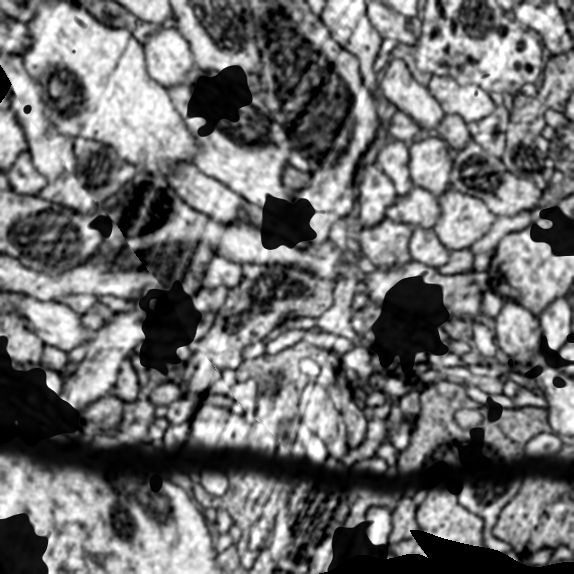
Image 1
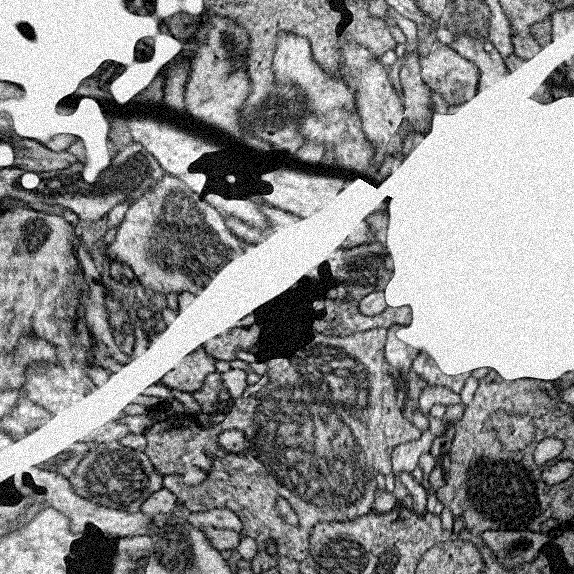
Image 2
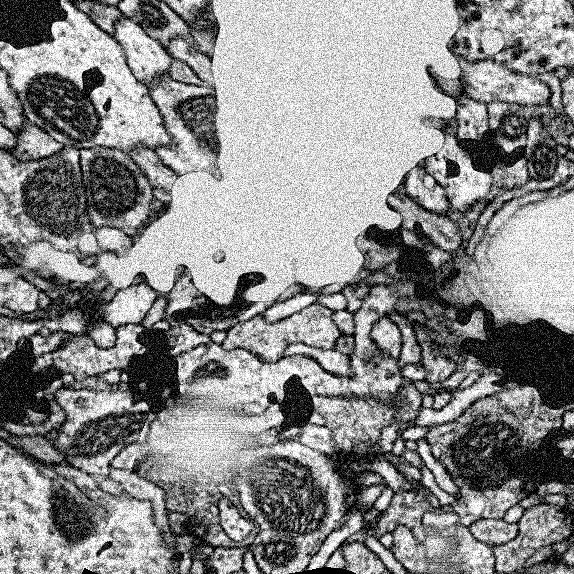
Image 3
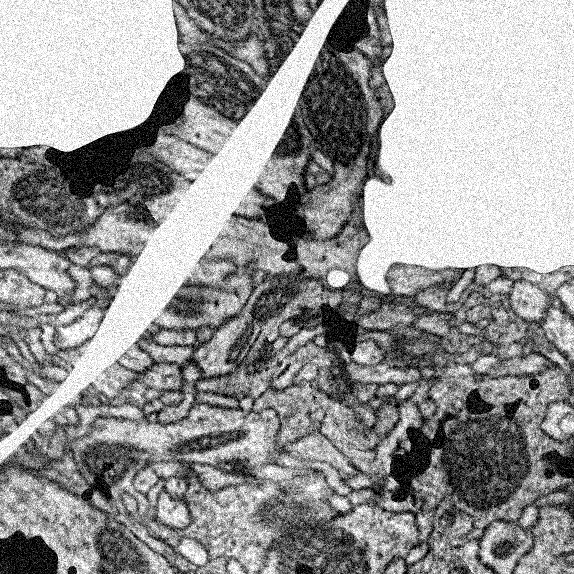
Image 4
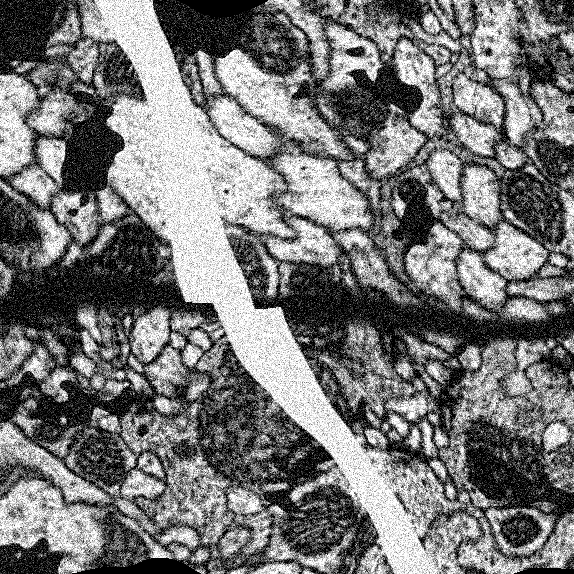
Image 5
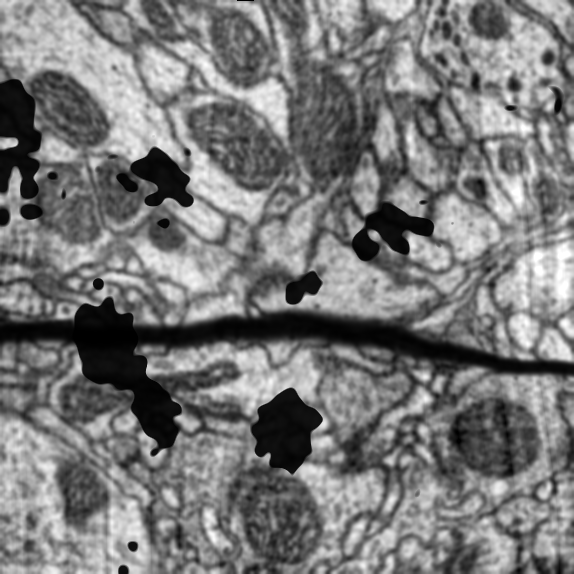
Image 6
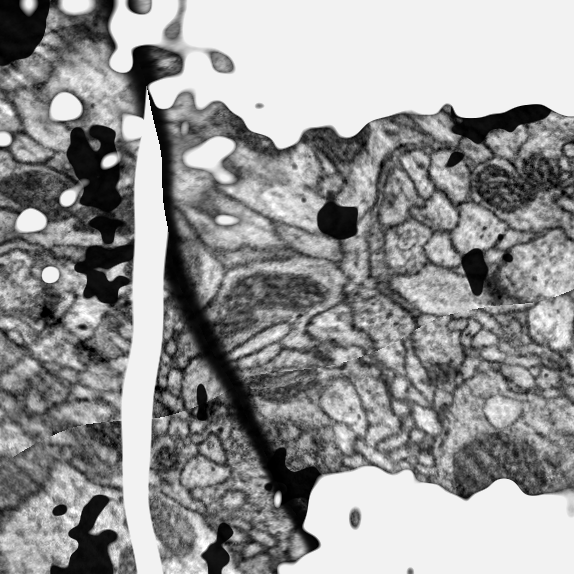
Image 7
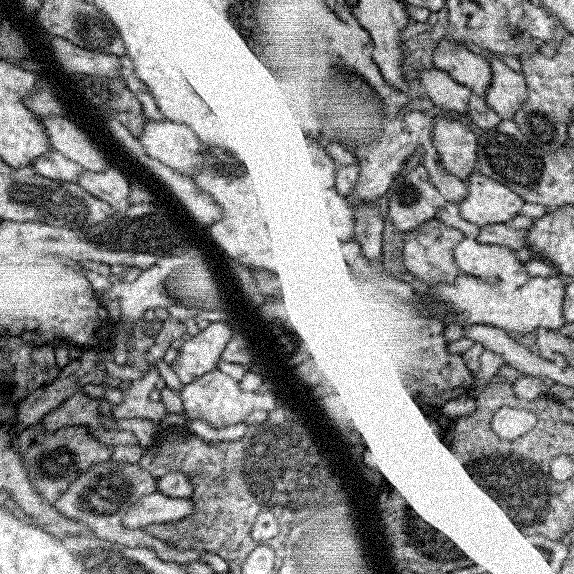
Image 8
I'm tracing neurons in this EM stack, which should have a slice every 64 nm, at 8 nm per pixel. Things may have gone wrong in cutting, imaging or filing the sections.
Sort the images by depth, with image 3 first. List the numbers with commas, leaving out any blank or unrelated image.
3, 6, 4, 1, 7, 8, 5, 2

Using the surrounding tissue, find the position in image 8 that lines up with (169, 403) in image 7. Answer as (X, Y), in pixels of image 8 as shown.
(161, 418)

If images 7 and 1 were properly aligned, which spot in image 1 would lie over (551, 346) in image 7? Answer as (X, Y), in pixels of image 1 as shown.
(522, 362)

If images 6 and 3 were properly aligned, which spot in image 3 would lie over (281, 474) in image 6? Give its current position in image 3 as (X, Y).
(290, 459)

